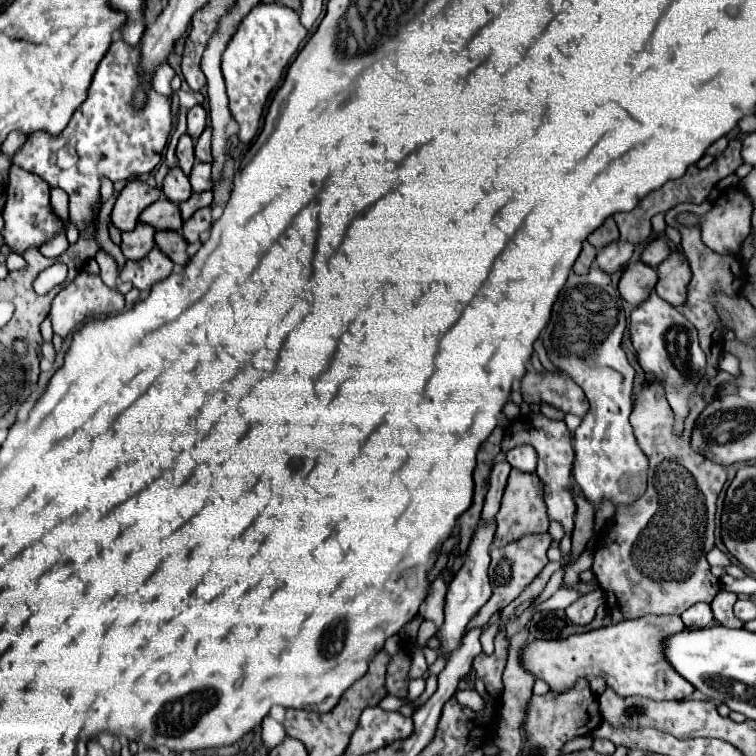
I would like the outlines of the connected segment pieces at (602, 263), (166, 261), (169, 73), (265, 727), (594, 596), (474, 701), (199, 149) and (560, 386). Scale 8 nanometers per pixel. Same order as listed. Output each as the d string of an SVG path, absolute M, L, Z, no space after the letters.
M618 240L618 242L612 242L608 246L604 246L602 250L598 250L598 256L596 256L596 264L612 274L616 270L620 270L632 256L632 250L634 246L630 242L624 242L624 240Z
M154 246L142 260L138 260L138 262L128 260L120 272L120 280L132 282L134 288L148 292L152 288L152 284L170 276L172 266L174 266L172 260L166 254L162 254L158 250L158 246Z
M164 62L156 68L154 72L154 82L152 82L152 88L158 92L158 94L164 94L166 98L172 96L172 88L170 88L170 80L174 76L174 70Z
M266 716L262 722L262 744L264 744L264 748L266 750L276 748L280 742L284 742L284 738L286 738L286 732L284 732L282 724L278 724L276 720Z
M596 590L596 592L590 592L586 596L580 596L576 602L572 602L568 608L566 608L566 616L570 620L580 620L578 624L590 624L594 620L594 614L596 614L596 608L604 602L604 594L602 590Z
M472 688L458 690L458 692L456 692L456 700L458 700L462 706L468 706L468 708L472 708L472 710L480 710L480 712L482 712L482 708L484 708L482 696L480 696L476 690L472 690Z
M206 126L204 132L200 134L198 142L196 142L196 158L200 162L212 162L212 150L210 150L210 136L212 136L212 128Z
M528 368L522 378L522 398L528 404L548 402L566 414L584 416L588 412L588 400L582 388L560 370L540 374L538 370Z

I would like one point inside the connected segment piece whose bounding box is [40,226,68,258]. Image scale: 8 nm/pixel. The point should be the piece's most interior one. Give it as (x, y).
(54, 247)

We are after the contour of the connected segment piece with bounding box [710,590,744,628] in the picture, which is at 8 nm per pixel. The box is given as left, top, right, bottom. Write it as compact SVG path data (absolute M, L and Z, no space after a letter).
M720 590L720 594L716 594L716 598L710 602L712 612L714 612L714 618L716 618L722 626L728 626L728 628L742 628L742 626L744 626L744 624L734 616L734 612L732 612L732 606L734 606L736 600L738 600L736 594L726 592L726 590Z

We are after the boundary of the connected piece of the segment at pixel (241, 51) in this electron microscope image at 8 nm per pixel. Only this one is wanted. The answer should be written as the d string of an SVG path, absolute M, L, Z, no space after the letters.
M258 4L240 22L236 34L230 38L222 54L222 76L226 82L226 94L230 98L230 112L240 124L238 138L248 144L258 132L260 118L270 92L282 80L286 66L298 52L308 30L300 24L298 12L282 4Z

